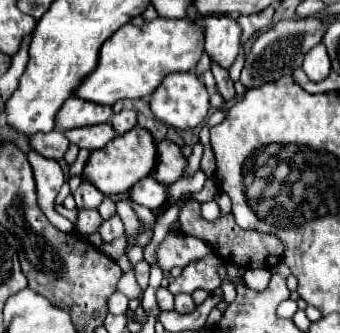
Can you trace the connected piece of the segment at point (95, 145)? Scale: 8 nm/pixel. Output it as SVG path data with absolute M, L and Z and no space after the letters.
M108 122L98 124L98 126L90 126L90 128L74 128L74 130L68 130L64 134L72 144L76 144L80 148L88 148L88 150L100 150L110 140L114 140L118 136Z

